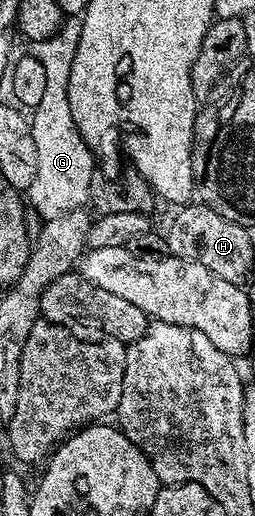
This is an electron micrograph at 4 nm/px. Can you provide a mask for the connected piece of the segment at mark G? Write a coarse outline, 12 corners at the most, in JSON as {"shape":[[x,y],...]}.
{"shape":[[41,41],[46,90],[30,114],[44,222],[88,202],[92,150],[70,116],[72,59]]}

